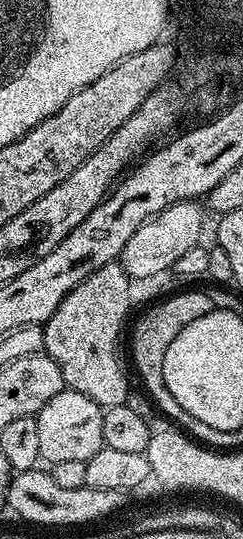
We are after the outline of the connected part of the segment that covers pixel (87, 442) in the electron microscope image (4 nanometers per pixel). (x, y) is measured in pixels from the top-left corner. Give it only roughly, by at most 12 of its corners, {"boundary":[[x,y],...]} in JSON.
{"boundary":[[60,392],[35,417],[49,465],[104,447],[104,409]]}

